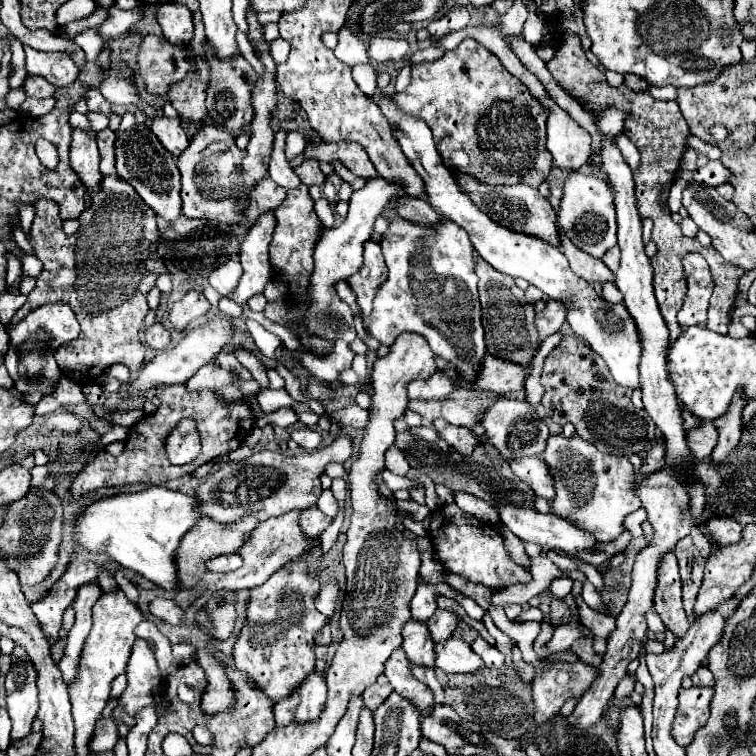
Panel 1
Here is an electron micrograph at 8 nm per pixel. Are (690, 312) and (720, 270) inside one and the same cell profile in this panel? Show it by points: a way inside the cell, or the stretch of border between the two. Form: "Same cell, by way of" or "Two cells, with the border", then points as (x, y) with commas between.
Two cells, with the border (700, 254), (707, 261), (712, 276), (712, 281), (714, 282), (714, 290), (712, 291), (712, 296), (709, 300), (706, 324)

